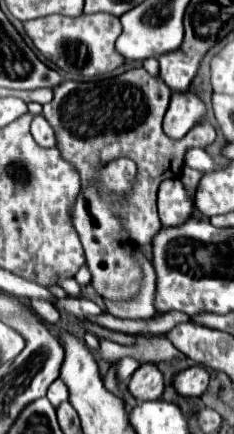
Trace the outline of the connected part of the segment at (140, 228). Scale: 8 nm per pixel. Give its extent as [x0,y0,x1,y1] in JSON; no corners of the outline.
[42,67,216,251]

